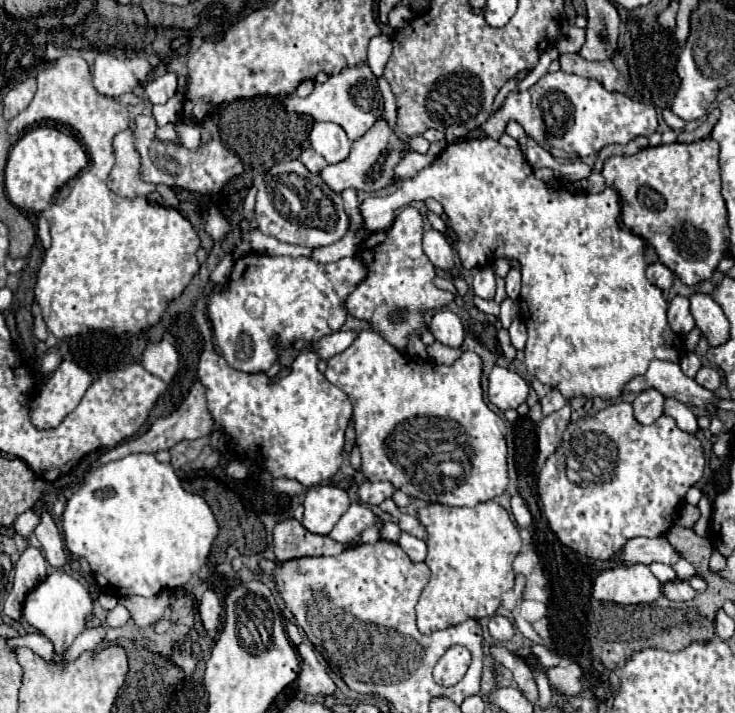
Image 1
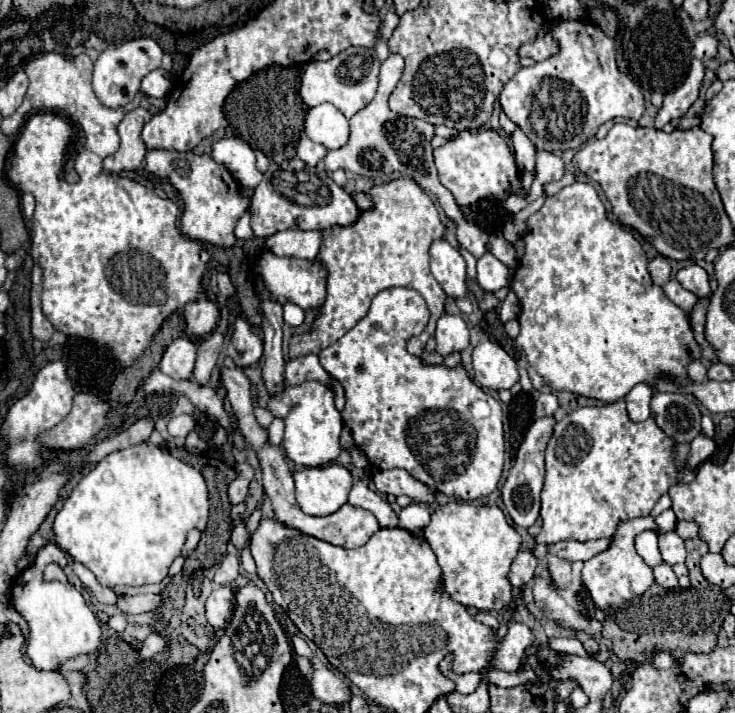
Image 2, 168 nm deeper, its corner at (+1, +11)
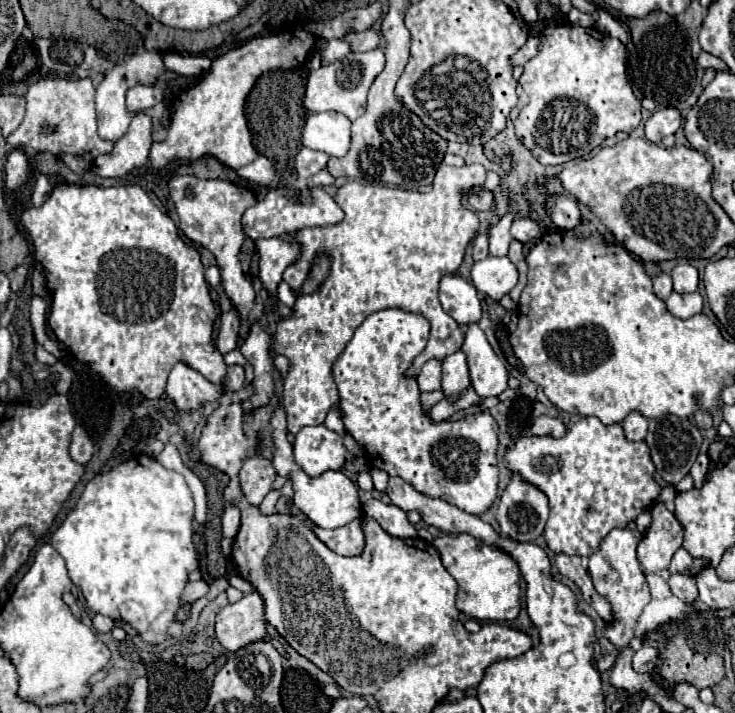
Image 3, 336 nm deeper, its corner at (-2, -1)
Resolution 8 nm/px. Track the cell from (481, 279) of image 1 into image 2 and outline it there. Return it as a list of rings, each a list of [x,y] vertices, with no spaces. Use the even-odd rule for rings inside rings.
[[[486,252],[484,256],[478,258],[476,270],[478,270],[476,280],[478,280],[480,288],[486,290],[486,292],[496,292],[496,290],[508,286],[510,280],[512,280],[512,270],[506,264],[502,264],[490,252]]]

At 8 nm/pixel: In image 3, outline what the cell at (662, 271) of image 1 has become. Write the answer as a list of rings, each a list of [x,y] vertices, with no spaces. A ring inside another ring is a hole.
[[[659,274],[653,278],[653,292],[661,298],[667,300],[667,296],[673,292],[673,282],[669,274]]]

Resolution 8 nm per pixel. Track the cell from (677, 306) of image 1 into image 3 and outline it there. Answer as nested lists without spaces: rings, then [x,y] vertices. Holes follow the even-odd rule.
[[[673,292],[665,300],[665,304],[667,304],[667,310],[673,316],[681,318],[681,320],[687,320],[687,318],[703,312],[703,298],[701,298],[699,292],[693,292],[693,294],[677,294],[677,292]]]

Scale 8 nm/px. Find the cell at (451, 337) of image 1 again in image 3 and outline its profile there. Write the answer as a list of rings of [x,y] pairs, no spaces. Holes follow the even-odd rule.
[[[457,350],[453,354],[449,354],[443,360],[443,394],[447,398],[457,398],[457,394],[461,390],[465,390],[469,386],[469,366],[467,366],[467,356],[463,354],[463,350]]]

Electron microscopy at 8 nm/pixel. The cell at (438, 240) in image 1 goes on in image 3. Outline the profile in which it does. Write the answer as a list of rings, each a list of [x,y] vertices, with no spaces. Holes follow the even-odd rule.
[[[459,272],[445,274],[439,282],[439,300],[443,310],[457,324],[473,324],[481,318],[481,302],[475,286]]]

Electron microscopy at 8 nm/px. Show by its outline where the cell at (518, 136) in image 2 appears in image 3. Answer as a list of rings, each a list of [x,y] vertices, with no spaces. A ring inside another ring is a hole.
[[[517,218],[510,229],[511,236],[523,244],[541,236],[541,224],[533,218]]]

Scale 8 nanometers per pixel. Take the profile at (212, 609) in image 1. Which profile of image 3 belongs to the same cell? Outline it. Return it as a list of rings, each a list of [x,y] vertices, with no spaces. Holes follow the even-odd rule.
[[[253,592],[245,594],[239,602],[221,608],[215,620],[215,634],[219,644],[229,652],[237,652],[243,644],[263,640],[263,598]]]

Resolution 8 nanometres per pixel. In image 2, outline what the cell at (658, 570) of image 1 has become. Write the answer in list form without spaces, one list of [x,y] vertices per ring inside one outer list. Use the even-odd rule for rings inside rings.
[[[644,530],[636,536],[636,550],[648,566],[656,566],[662,562],[662,556],[658,550],[658,534],[652,530]]]

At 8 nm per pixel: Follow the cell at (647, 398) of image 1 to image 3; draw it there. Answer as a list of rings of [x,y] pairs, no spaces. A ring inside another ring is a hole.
[[[631,412],[623,422],[621,422],[627,440],[643,440],[647,436],[647,418],[641,412]]]

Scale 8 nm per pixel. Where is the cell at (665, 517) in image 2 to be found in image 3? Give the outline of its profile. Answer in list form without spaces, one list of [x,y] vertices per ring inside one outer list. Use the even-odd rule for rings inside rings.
[[[659,502],[651,508],[651,512],[653,512],[651,528],[647,530],[637,548],[637,556],[645,572],[667,568],[675,550],[681,548],[683,544],[683,526],[667,510],[667,506]]]

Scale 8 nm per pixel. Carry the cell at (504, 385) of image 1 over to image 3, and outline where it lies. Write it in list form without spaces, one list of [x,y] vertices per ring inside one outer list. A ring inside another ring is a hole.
[[[471,324],[465,332],[465,342],[461,350],[467,354],[469,372],[471,372],[471,386],[481,398],[499,396],[505,392],[509,374],[505,364],[497,358],[491,344],[487,342],[479,324]]]

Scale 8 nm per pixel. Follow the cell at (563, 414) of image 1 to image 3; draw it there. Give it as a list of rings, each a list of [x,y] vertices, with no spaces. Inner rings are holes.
[[[513,472],[495,514],[501,530],[517,542],[533,542],[543,534],[547,514],[547,496],[523,480],[519,472]]]

